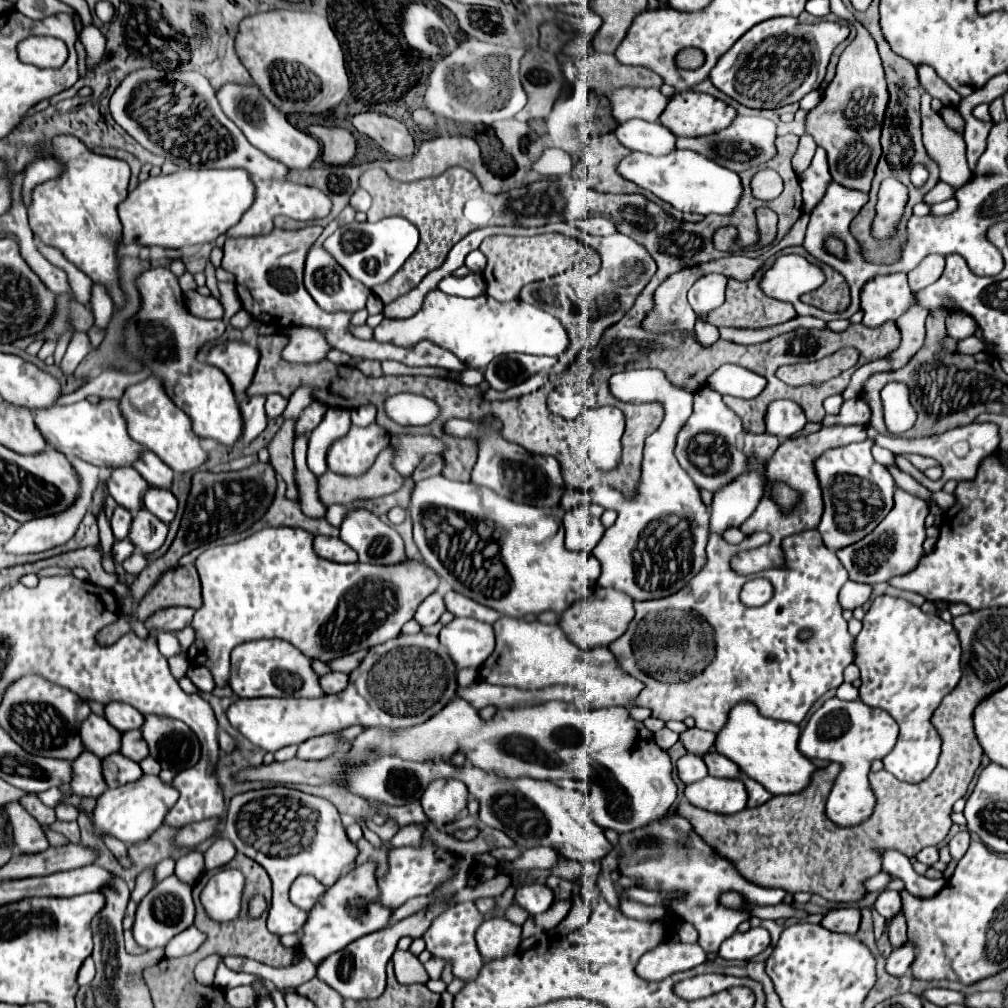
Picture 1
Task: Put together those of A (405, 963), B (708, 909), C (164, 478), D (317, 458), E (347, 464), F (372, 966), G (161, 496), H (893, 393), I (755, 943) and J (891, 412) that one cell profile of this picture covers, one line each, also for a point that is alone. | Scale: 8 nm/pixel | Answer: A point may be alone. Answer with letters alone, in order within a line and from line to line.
A
B
C
D
E
F
G
H J
I

